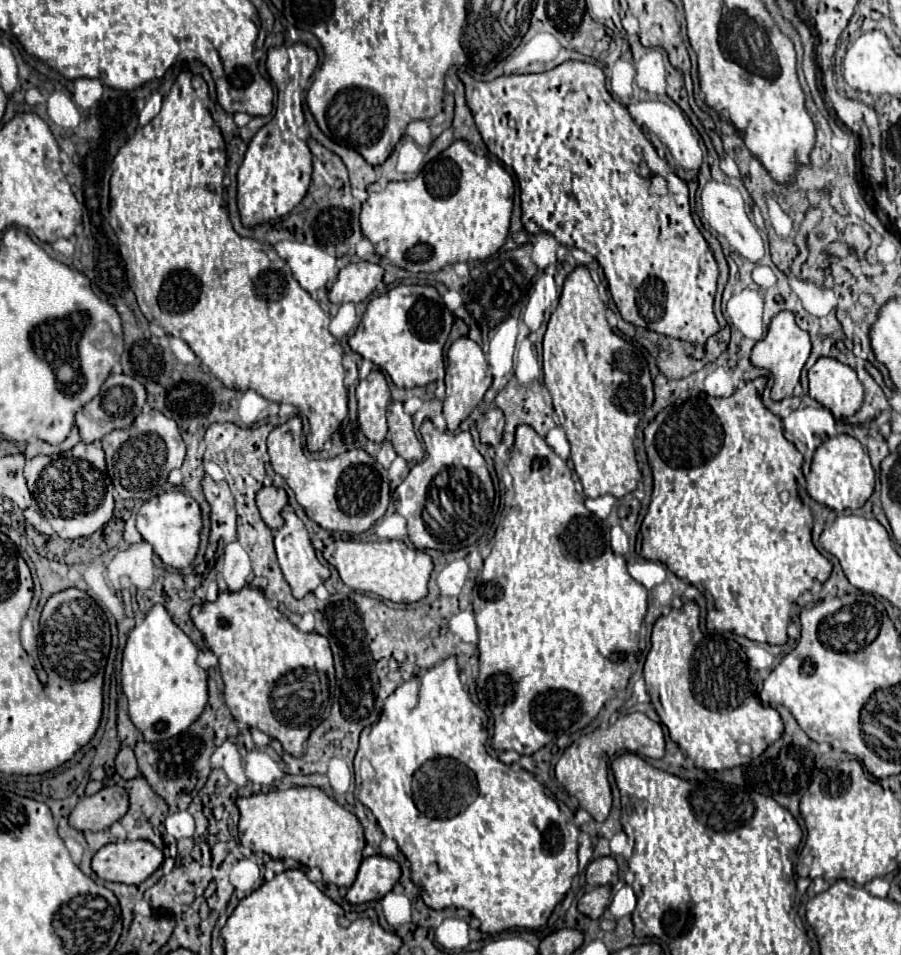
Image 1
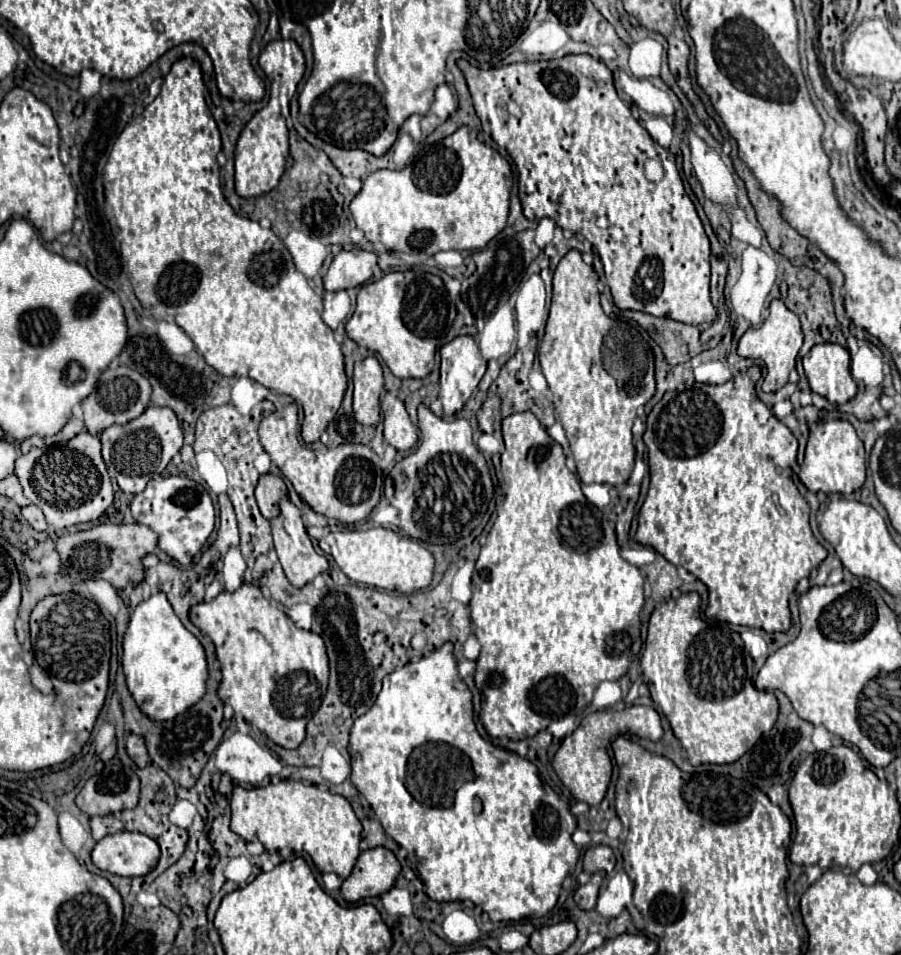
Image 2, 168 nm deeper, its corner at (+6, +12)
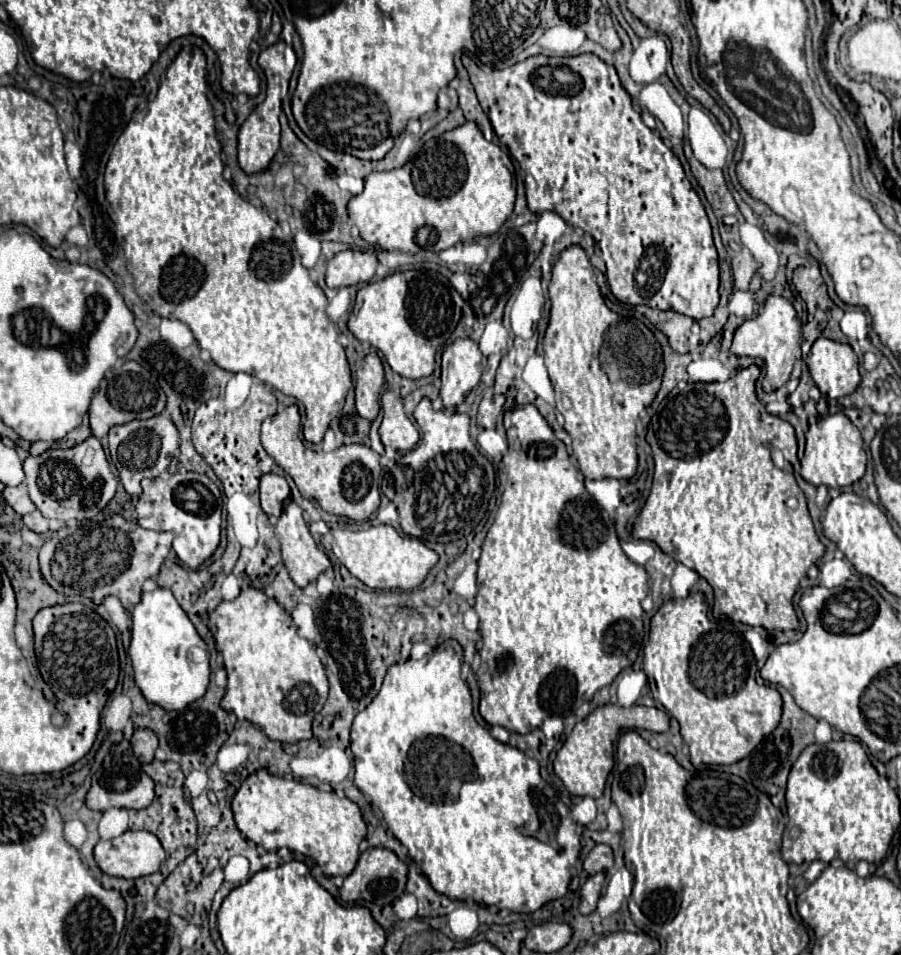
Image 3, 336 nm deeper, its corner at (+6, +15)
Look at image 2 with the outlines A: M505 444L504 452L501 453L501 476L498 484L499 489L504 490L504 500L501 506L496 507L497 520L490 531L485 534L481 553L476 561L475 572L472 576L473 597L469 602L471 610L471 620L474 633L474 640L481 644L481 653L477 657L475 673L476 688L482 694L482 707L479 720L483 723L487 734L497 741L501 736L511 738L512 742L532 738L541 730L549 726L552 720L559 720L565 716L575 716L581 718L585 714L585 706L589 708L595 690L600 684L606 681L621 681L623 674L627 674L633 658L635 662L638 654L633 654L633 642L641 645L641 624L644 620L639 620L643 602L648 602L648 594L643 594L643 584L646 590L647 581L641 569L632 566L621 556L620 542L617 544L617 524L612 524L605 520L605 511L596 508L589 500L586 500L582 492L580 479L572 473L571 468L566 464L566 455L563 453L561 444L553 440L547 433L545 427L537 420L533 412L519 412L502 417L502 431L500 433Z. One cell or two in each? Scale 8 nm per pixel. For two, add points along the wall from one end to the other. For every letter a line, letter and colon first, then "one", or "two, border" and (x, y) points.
A: one

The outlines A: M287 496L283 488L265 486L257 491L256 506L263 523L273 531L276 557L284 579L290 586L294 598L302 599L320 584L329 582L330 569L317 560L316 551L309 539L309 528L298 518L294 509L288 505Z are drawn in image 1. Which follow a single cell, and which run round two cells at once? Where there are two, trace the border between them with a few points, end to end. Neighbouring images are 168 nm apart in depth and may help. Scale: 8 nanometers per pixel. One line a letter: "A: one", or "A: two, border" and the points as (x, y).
A: two, border (287, 505), (280, 511), (283, 521), (282, 526), (273, 531)

